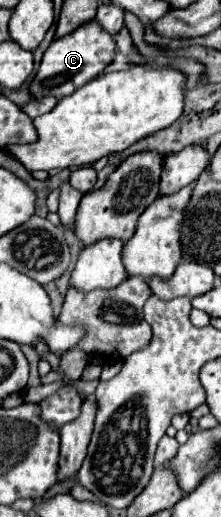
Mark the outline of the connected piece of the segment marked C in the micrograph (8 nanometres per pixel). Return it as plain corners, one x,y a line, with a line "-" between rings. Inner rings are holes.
92,19
84,25
80,25
76,31
72,31
66,37
56,39
44,53
42,59
42,67
38,69
34,81
30,83
30,93
40,99
46,95
52,95
56,99
70,95
72,91
76,91
78,87
82,87
84,83
92,81
94,77
98,77
116,57
116,41
114,37
102,29
102,25

